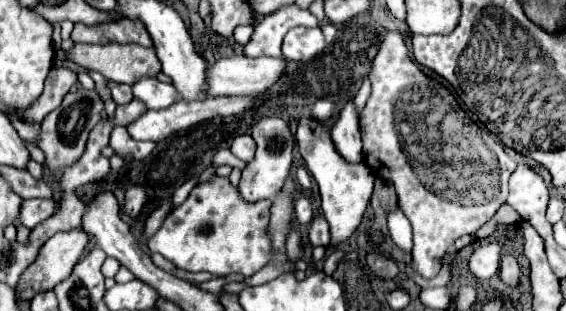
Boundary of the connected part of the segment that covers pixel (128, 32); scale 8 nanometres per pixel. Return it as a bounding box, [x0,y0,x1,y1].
[72,18,152,46]

